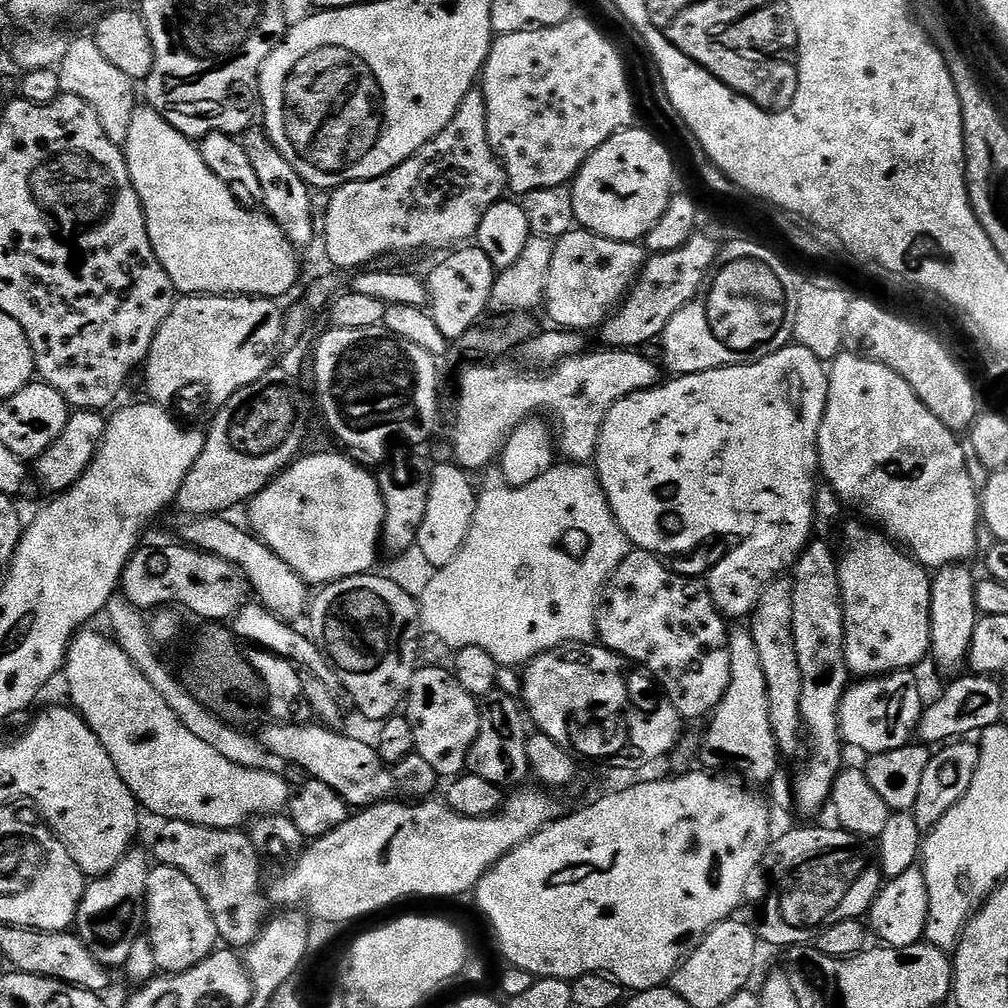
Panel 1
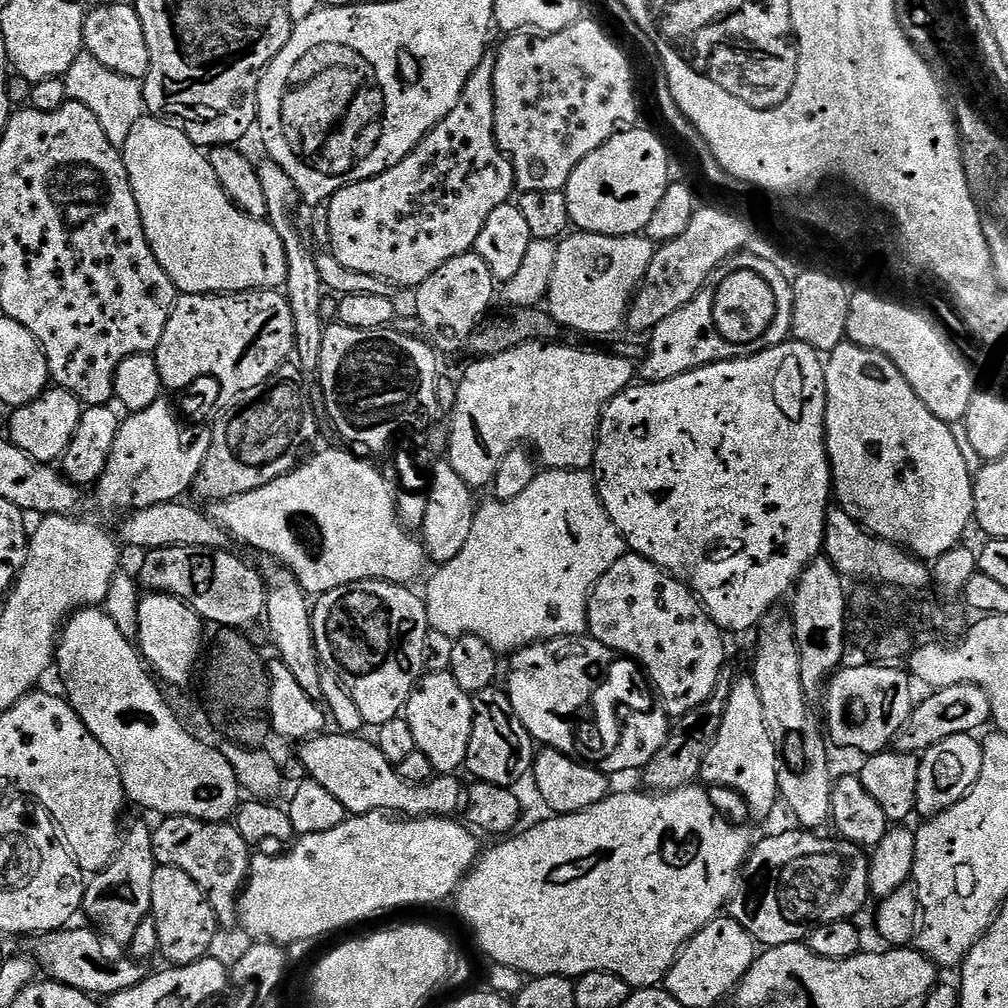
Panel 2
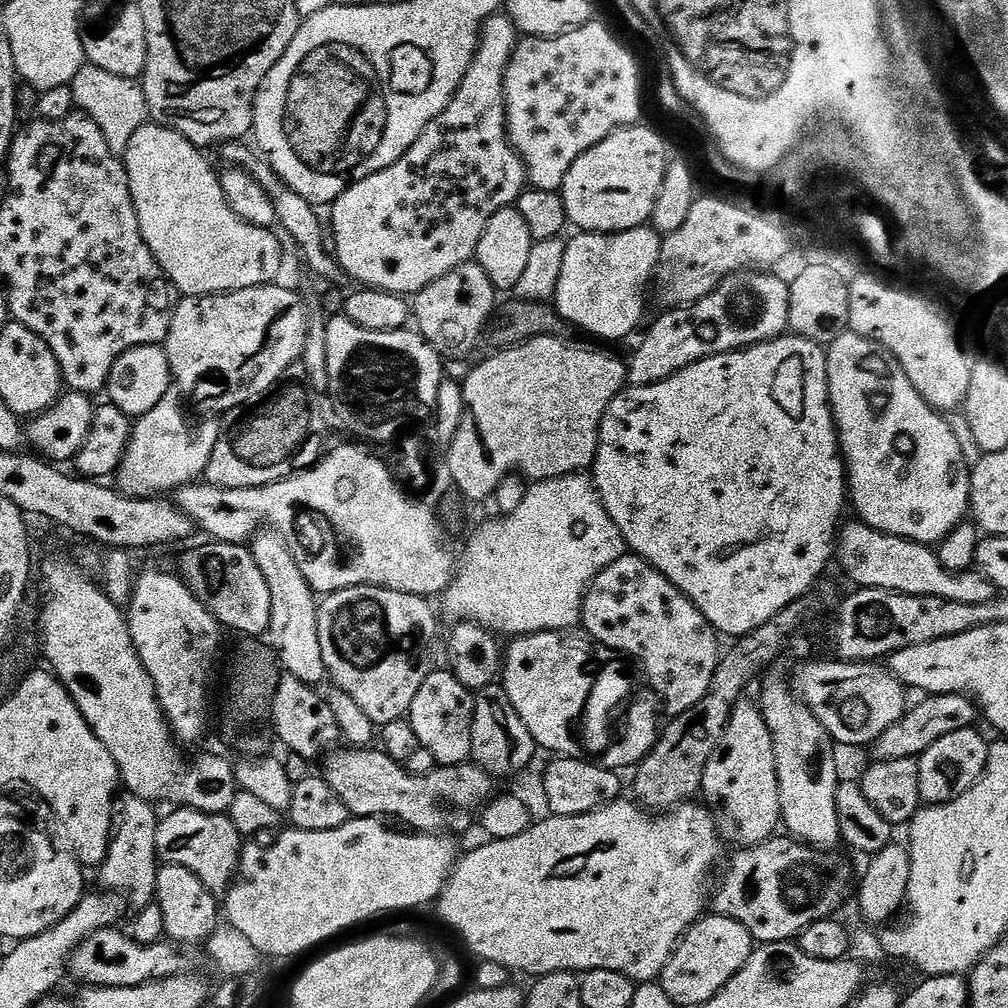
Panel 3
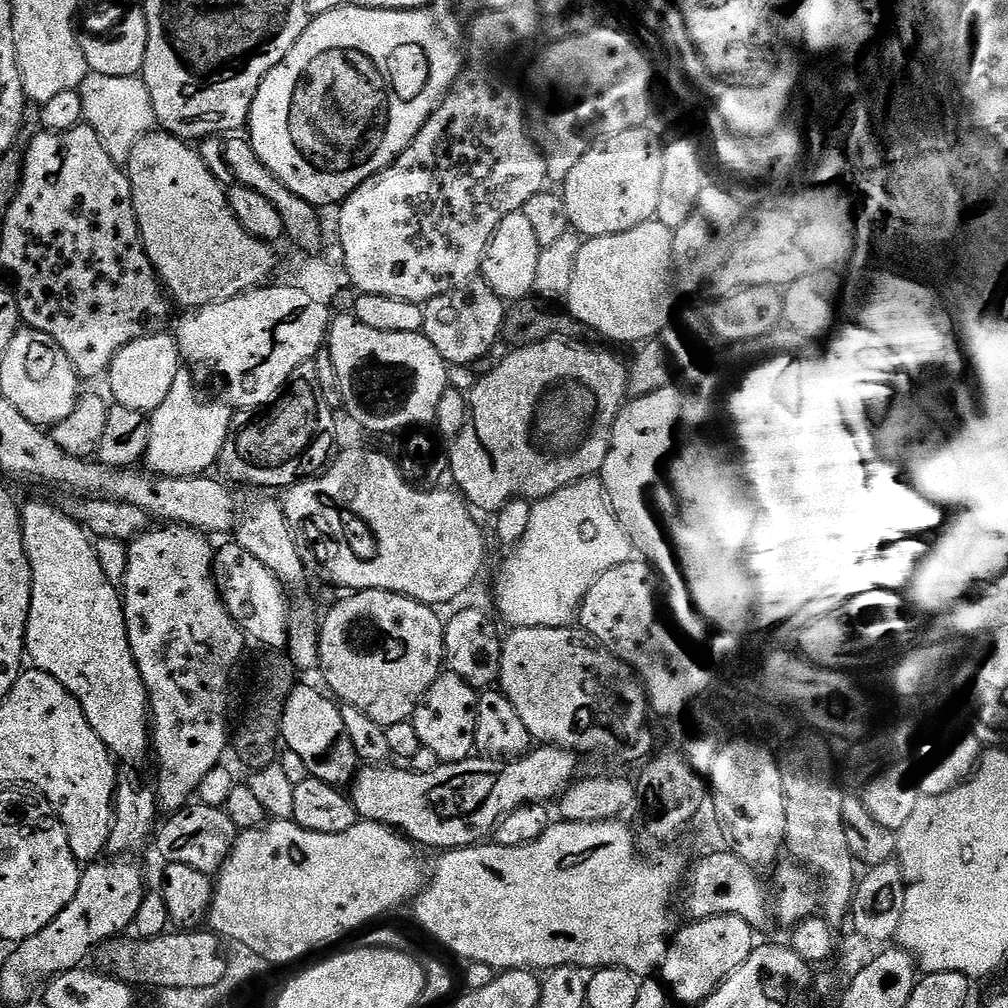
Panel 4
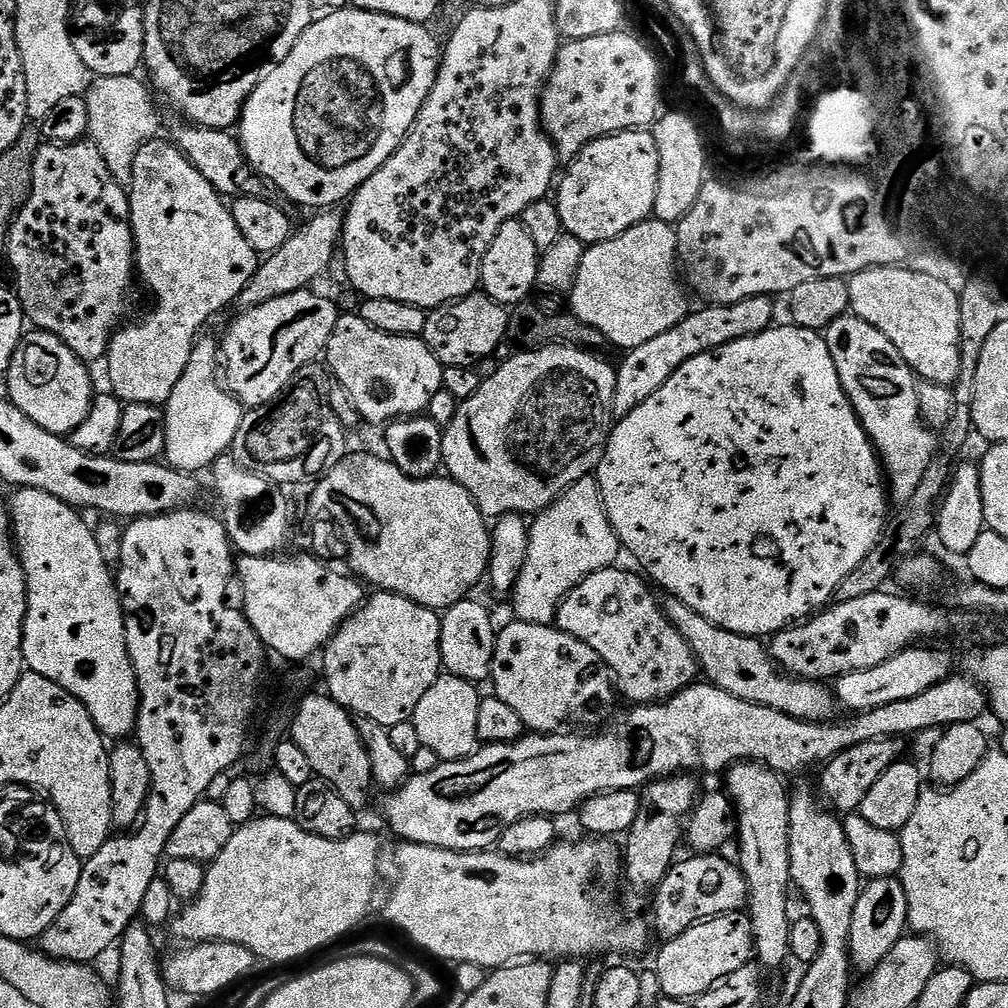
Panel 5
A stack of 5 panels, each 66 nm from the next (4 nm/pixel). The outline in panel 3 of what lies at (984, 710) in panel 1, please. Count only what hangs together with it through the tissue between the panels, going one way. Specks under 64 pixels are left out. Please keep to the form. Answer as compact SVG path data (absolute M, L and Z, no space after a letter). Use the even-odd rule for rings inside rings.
M925 695L921 704L907 709L886 734L882 734L870 745L871 759L875 762L894 762L898 758L916 760L938 738L946 738L946 734L954 734L954 730L966 730L973 727L978 720L978 709L966 696L929 696Z

